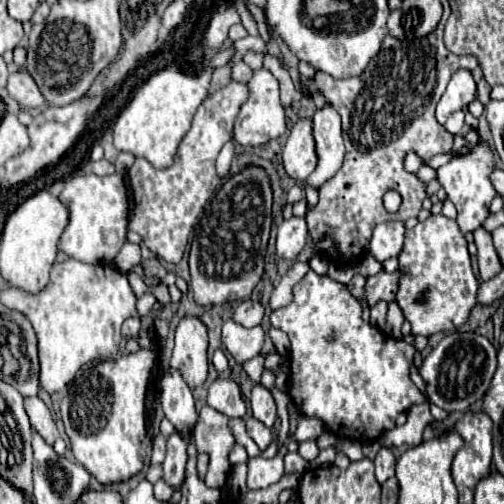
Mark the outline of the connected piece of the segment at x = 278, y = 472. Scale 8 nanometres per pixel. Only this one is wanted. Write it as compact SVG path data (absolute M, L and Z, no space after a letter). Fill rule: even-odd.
M288 441L280 447L277 456L272 460L266 460L262 456L254 456L248 460L248 488L250 490L260 490L268 488L270 484L278 482L284 474L283 458L288 453Z

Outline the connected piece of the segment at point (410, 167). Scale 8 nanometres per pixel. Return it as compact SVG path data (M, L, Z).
M408 152L406 158L404 158L404 168L406 168L406 172L410 172L410 174L416 174L422 164L424 164L424 160L422 160L416 152Z

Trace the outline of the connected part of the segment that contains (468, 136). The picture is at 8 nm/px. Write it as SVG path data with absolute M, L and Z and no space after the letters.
M468 128L468 130L462 134L462 138L464 138L464 146L462 146L458 152L454 152L454 156L464 156L466 152L470 152L470 148L474 148L474 146L480 142L480 134L478 134L476 128Z

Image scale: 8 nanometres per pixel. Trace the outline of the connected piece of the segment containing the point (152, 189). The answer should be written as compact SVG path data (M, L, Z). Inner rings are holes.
M232 82L230 86L208 96L198 106L192 128L180 142L174 166L158 170L150 162L138 158L128 172L134 198L134 212L128 230L140 234L143 243L164 262L178 264L182 260L186 244L199 223L204 206L222 184L214 162L222 146L232 138L232 126L240 106L246 102L246 96L248 88L240 82Z

